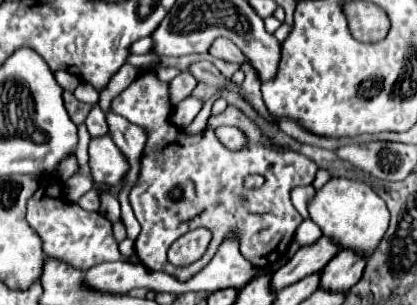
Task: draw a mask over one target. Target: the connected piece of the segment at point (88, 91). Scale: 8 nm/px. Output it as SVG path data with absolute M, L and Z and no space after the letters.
M81 82L74 91L75 97L82 102L96 104L99 100L99 94L95 88L87 82Z

